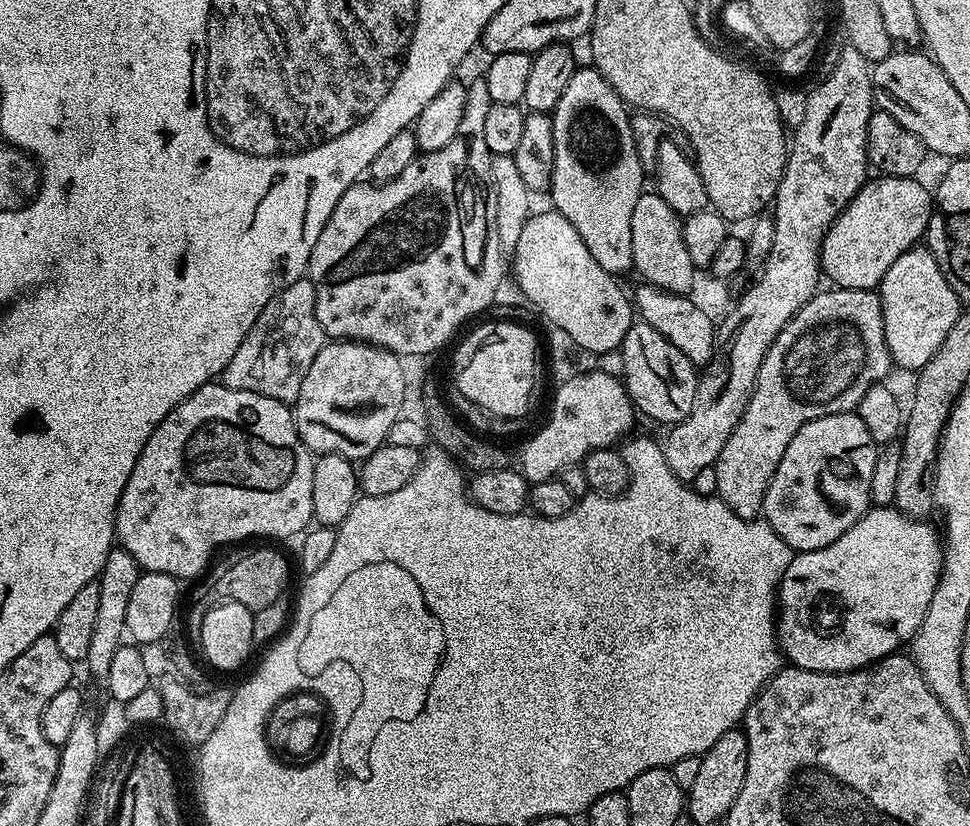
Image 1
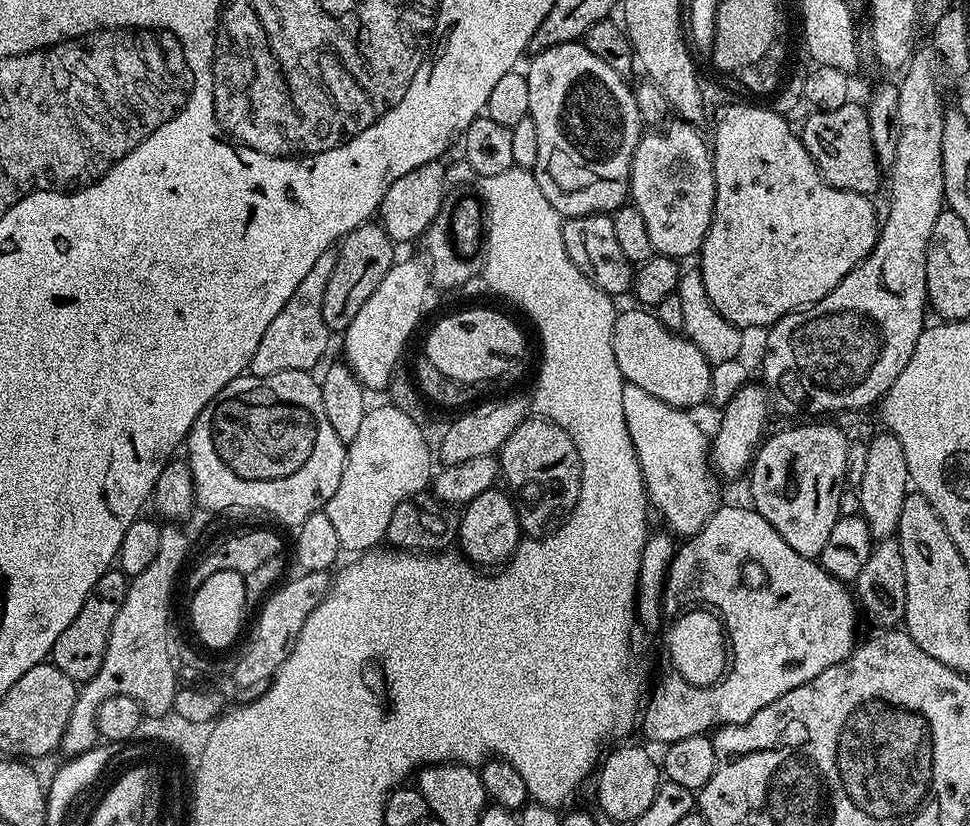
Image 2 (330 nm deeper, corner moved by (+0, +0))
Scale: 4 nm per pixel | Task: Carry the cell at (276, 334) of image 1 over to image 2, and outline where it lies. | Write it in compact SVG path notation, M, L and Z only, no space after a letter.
M331 247L314 262L314 266L302 278L302 283L296 287L294 294L278 310L274 322L266 334L262 334L262 342L258 342L258 350L254 350L254 358L250 358L248 372L254 376L269 376L282 374L282 370L302 370L303 372L315 369L315 364L324 356L328 348L330 333L326 322L322 318L322 298L326 294L326 282L330 282L330 274L334 274L334 262L338 262L336 248Z

